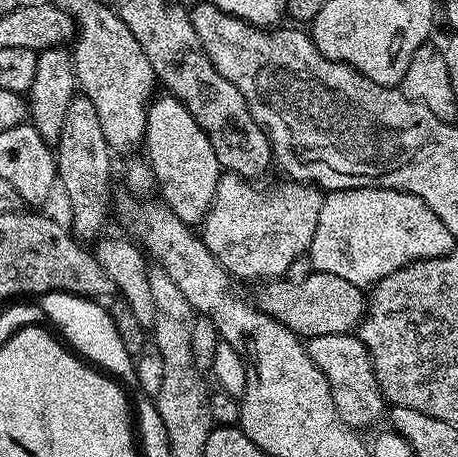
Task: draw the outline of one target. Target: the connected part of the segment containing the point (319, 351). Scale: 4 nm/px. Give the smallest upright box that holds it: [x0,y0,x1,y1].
[306,334,386,429]

